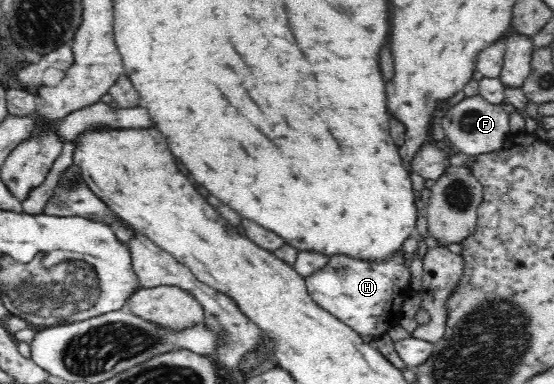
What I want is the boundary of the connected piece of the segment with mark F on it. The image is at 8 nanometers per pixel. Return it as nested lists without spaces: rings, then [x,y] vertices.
[[[481,95],[465,97],[454,106],[449,106],[441,118],[441,126],[457,151],[468,156],[487,154],[499,150],[510,135],[509,119],[500,104],[489,103]]]

